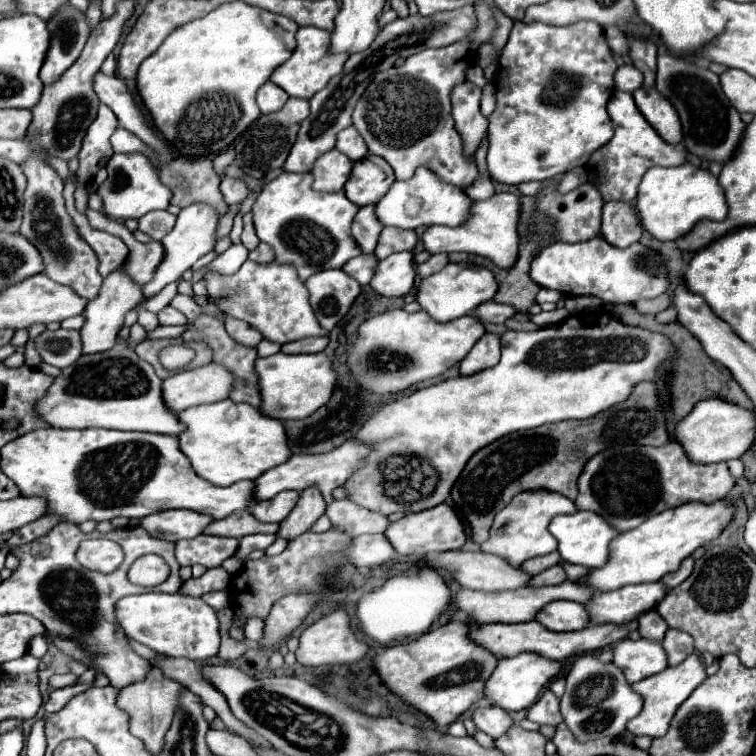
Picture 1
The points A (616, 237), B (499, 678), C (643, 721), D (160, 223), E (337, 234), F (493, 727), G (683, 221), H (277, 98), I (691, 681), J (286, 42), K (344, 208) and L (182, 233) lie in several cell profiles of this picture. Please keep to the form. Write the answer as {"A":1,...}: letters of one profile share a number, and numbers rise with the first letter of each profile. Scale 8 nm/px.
{"A":1,"B":2,"C":3,"D":4,"E":5,"F":6,"G":7,"H":8,"I":3,"J":9,"K":5,"L":10}

